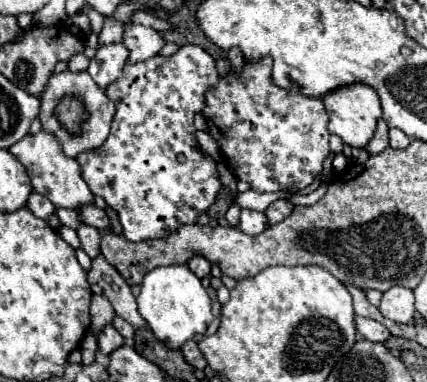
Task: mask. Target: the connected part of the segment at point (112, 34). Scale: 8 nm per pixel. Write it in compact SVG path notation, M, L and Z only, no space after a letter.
M112 17L106 19L104 29L98 35L98 45L108 45L108 43L120 43L120 35L124 31L124 25L114 21Z

